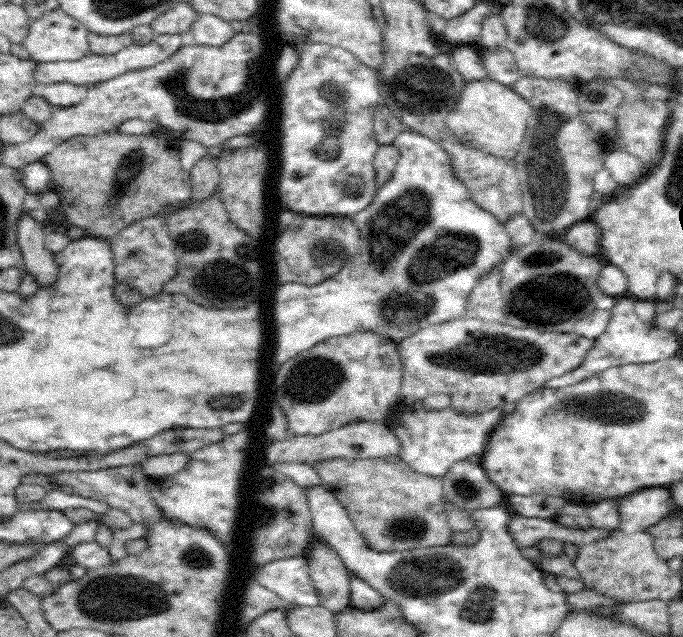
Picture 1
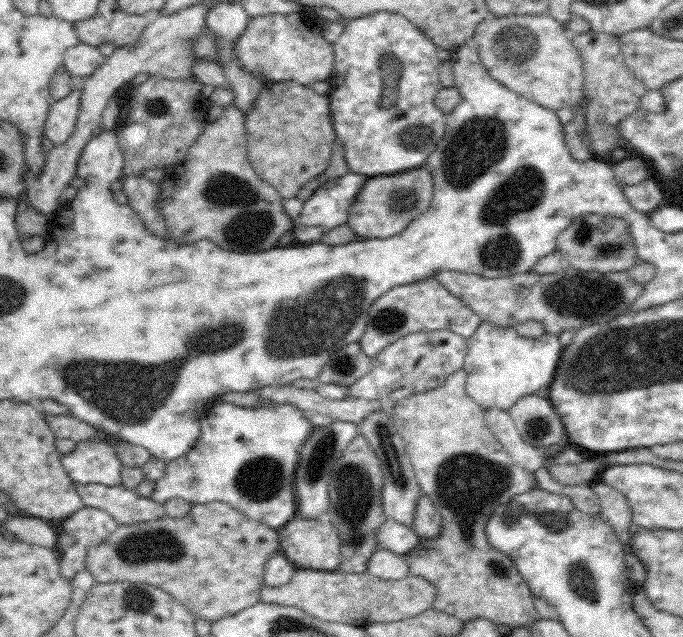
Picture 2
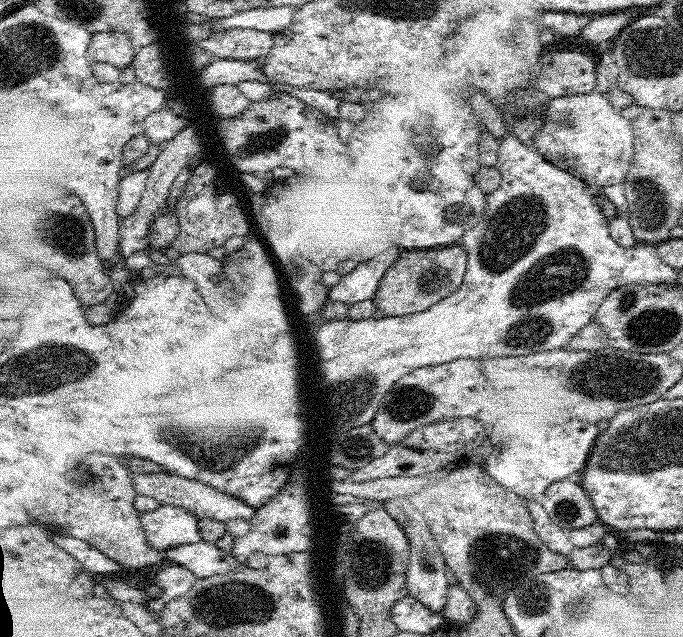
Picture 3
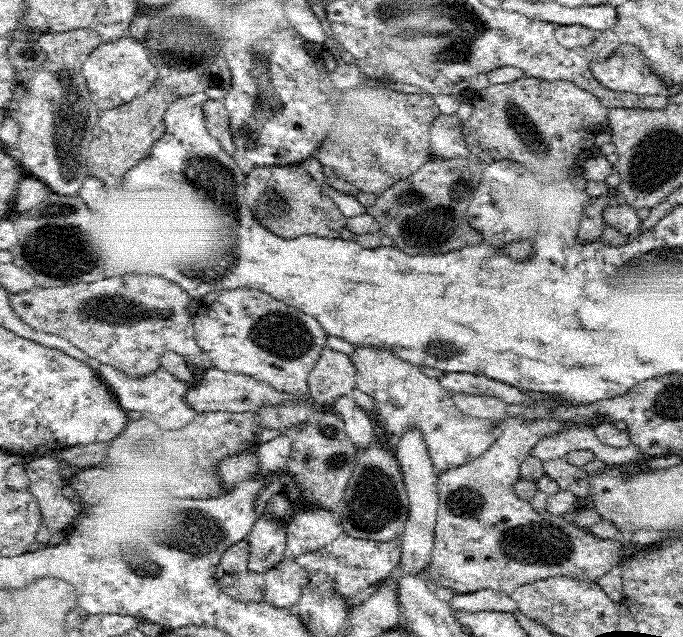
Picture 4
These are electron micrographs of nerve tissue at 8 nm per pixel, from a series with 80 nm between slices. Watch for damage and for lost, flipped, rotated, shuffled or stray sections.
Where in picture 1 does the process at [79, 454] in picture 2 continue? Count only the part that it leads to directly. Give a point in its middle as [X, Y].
[45, 526]

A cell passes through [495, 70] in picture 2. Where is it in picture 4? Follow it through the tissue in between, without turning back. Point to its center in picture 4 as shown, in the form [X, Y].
[114, 73]

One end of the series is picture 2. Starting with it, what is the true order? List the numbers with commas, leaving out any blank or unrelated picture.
2, 3, 1, 4

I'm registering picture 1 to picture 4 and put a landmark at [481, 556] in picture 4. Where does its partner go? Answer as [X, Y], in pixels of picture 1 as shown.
[186, 612]

